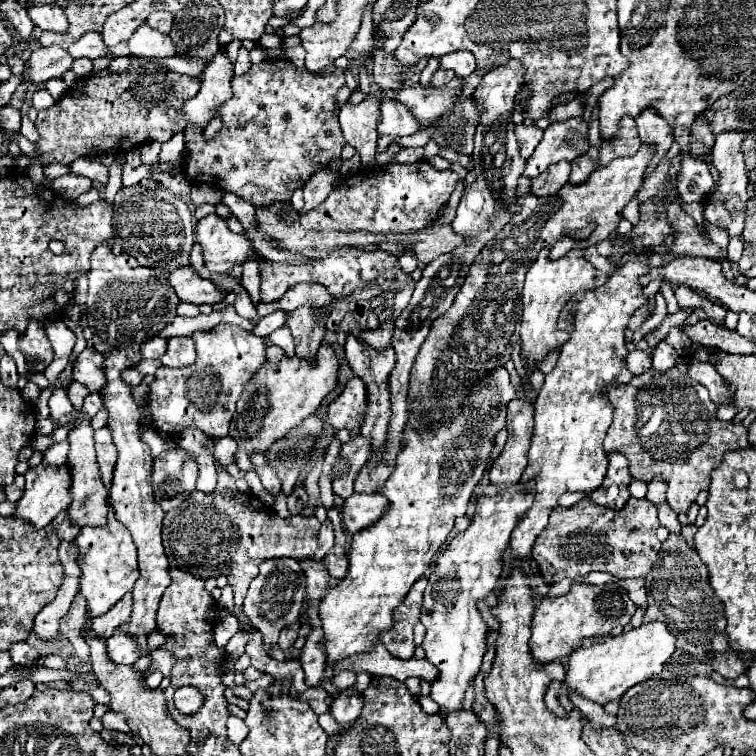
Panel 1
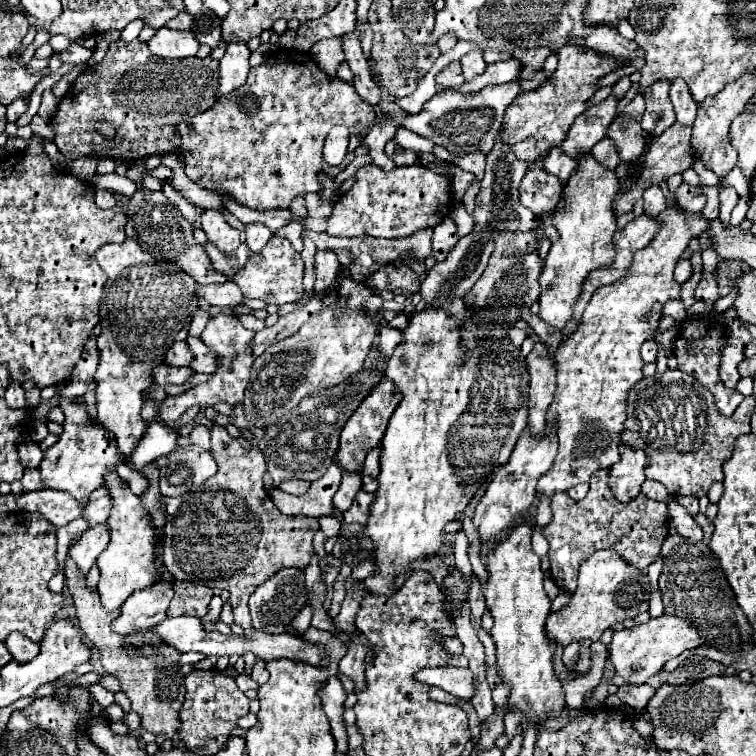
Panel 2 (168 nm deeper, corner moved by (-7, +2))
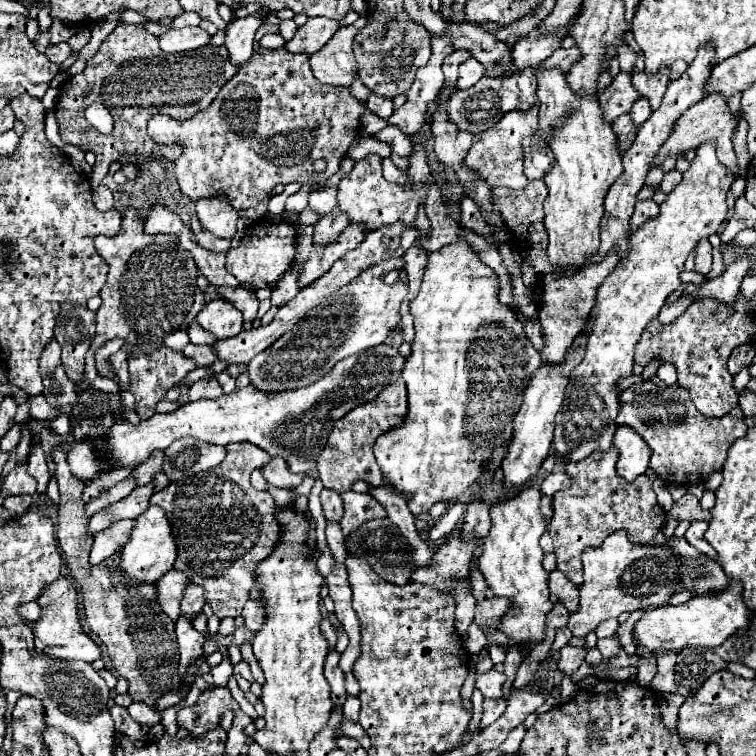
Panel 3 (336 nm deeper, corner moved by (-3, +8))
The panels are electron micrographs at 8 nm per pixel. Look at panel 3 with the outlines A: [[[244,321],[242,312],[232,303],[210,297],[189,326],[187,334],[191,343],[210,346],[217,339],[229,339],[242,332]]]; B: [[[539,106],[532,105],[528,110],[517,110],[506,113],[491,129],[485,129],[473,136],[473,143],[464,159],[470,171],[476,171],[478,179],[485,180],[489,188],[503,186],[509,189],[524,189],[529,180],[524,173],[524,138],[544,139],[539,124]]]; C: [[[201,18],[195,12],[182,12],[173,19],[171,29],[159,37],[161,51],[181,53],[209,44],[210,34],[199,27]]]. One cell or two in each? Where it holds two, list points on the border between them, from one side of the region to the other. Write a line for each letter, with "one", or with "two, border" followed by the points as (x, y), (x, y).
A: two, border (195, 320), (205, 330), (211, 332), (216, 340)
B: one
C: two, border (198, 26), (186, 25), (179, 28), (171, 28)

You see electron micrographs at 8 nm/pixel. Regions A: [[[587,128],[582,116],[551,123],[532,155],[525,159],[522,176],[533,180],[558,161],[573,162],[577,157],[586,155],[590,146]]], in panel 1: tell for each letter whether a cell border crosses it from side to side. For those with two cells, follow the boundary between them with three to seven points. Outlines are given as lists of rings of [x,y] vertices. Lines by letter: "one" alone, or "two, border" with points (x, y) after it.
A: one

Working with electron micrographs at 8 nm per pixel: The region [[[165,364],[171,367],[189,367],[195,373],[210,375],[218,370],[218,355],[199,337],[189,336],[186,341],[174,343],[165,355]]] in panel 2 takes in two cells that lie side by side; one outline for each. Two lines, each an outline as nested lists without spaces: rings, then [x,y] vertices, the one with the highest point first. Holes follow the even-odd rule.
[[[189,336],[186,338],[186,344],[194,352],[194,359],[191,361],[189,368],[194,369],[195,373],[204,373],[210,375],[218,370],[218,355],[205,345],[199,337]]]
[[[186,342],[174,343],[169,347],[165,355],[165,364],[171,367],[189,367],[194,359],[194,352],[188,347]]]

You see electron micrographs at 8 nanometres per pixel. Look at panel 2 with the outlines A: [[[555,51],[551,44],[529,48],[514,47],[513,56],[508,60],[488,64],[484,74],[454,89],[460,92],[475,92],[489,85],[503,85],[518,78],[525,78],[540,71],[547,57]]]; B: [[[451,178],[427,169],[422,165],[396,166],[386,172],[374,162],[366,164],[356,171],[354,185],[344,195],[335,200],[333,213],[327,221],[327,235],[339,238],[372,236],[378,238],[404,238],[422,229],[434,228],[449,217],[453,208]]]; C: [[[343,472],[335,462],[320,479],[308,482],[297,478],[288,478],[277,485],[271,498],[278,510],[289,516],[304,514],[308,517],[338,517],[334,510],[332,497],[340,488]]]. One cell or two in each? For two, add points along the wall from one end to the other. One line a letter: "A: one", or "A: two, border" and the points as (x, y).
A: two, border (513, 56), (522, 64), (520, 77)
B: one
C: two, border (311, 482), (301, 495), (290, 494), (277, 488)

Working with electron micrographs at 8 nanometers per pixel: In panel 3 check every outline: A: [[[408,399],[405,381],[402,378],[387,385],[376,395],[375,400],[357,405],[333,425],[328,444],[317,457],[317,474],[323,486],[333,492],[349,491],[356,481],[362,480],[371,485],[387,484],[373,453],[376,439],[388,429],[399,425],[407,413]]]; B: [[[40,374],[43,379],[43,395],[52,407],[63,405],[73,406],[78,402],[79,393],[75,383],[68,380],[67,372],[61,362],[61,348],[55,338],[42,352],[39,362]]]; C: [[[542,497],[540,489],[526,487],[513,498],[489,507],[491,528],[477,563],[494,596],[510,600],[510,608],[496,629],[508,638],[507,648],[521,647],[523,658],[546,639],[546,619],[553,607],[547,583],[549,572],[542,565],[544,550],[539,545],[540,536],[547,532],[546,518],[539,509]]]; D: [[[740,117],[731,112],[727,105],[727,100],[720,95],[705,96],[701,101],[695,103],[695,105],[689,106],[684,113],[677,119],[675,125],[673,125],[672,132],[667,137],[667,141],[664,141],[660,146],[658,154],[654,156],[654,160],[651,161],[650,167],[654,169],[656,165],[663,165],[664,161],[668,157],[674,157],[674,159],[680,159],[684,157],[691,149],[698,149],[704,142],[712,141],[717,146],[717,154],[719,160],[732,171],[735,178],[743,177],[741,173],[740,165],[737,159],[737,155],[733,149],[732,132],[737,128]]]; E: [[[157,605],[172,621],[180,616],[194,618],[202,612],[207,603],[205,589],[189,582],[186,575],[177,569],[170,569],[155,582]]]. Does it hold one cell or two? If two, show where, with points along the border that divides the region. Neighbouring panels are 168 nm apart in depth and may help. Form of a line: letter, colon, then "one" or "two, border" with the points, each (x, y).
A: one
B: one
C: one
D: one
E: two, border (189, 582), (183, 587), (179, 600), (181, 615)

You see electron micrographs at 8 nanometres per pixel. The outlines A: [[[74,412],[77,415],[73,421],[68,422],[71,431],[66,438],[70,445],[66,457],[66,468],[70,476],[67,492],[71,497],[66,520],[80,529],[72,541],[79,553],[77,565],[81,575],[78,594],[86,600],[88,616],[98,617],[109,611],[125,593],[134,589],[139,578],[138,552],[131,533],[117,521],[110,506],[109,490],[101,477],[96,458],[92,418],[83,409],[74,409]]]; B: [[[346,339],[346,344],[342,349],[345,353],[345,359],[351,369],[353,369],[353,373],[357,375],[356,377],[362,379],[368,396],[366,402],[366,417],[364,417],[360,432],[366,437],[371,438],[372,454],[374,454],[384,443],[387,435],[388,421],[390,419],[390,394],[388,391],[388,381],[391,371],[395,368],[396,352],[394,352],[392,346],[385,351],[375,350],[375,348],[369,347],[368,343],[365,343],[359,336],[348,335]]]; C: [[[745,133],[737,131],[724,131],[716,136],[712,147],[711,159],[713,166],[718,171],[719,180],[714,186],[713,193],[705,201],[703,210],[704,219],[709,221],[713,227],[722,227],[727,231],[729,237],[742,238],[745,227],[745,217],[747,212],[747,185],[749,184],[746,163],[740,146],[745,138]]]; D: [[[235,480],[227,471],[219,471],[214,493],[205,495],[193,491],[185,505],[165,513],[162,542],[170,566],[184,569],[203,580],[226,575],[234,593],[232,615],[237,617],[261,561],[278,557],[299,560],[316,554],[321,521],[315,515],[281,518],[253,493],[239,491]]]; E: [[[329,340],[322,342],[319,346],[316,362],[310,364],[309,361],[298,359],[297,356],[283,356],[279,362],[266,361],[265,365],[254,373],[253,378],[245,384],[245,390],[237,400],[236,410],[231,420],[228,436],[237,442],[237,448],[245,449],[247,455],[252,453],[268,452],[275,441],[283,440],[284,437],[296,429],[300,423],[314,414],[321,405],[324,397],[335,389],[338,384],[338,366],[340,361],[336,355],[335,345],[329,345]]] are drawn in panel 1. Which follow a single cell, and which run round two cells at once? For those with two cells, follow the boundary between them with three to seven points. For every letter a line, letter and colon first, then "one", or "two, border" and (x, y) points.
A: two, border (110, 507), (106, 526), (85, 526), (80, 529)
B: one
C: one
D: one
E: one

